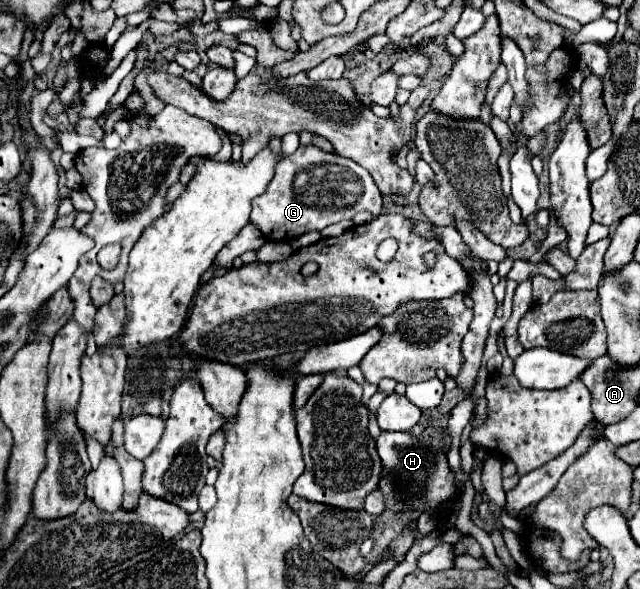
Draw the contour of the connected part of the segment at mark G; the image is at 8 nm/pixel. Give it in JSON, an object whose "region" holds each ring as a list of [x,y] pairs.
{"region":[[[305,146],[277,164],[277,172],[265,194],[253,200],[251,222],[259,226],[267,240],[291,240],[305,232],[351,220],[361,210],[369,210],[377,216],[381,206],[383,198],[379,188],[363,166],[339,154],[327,154],[321,148]]]}

